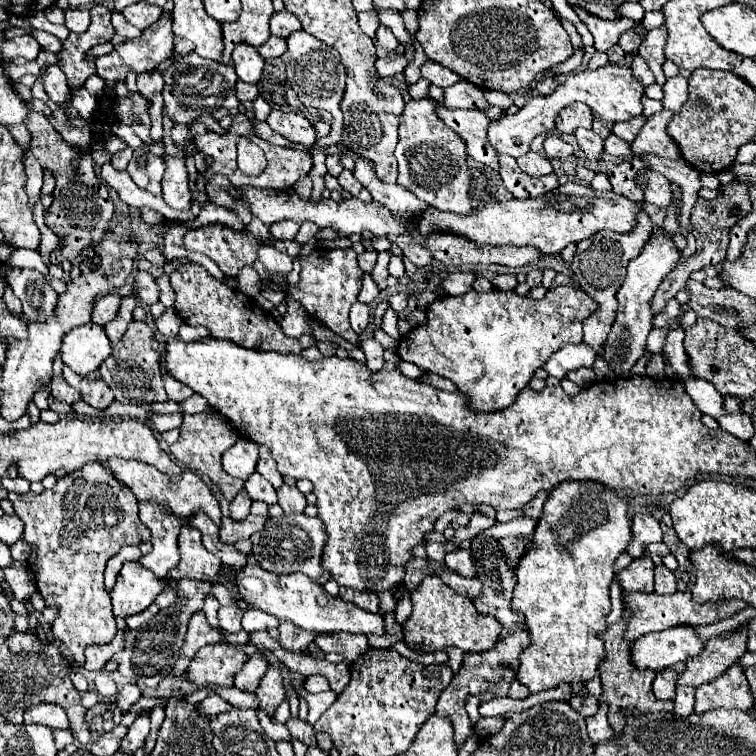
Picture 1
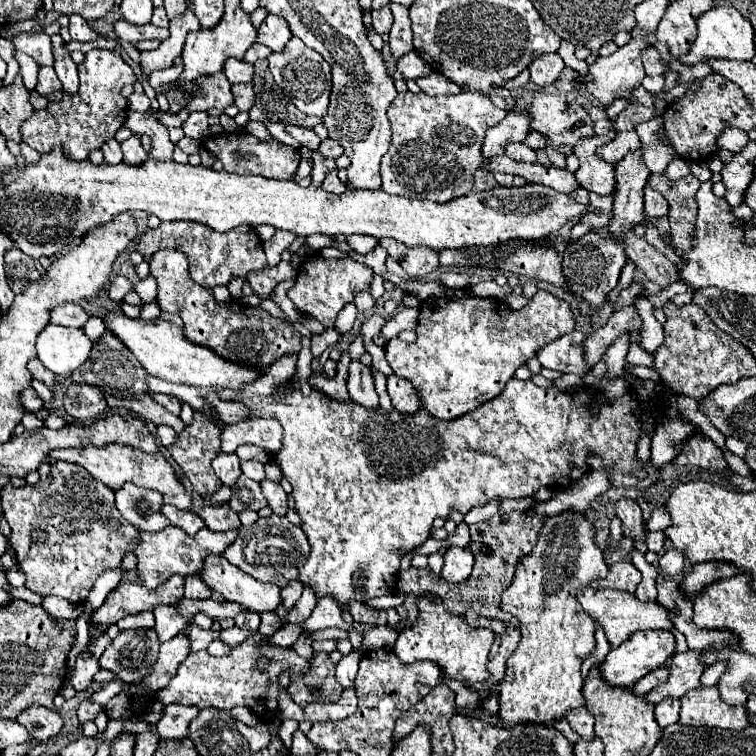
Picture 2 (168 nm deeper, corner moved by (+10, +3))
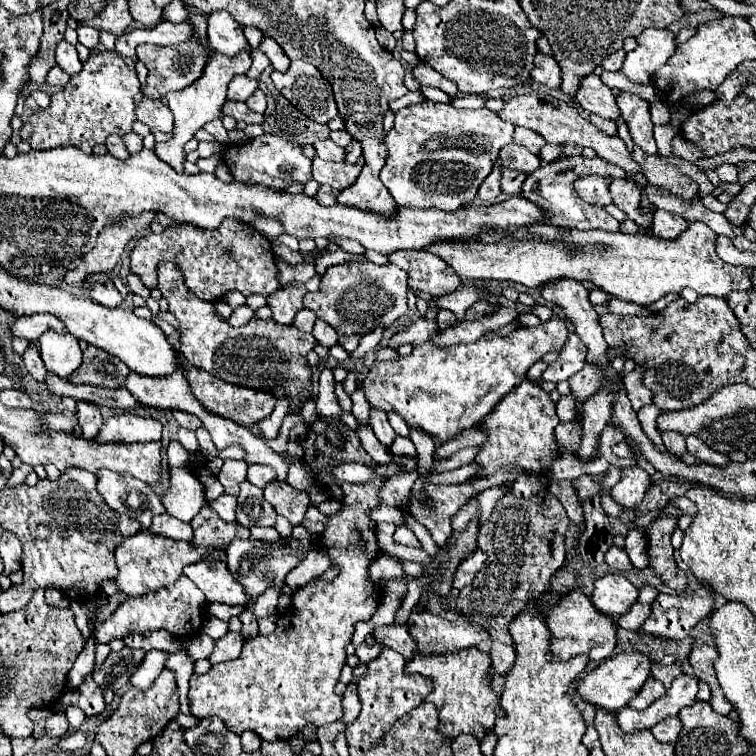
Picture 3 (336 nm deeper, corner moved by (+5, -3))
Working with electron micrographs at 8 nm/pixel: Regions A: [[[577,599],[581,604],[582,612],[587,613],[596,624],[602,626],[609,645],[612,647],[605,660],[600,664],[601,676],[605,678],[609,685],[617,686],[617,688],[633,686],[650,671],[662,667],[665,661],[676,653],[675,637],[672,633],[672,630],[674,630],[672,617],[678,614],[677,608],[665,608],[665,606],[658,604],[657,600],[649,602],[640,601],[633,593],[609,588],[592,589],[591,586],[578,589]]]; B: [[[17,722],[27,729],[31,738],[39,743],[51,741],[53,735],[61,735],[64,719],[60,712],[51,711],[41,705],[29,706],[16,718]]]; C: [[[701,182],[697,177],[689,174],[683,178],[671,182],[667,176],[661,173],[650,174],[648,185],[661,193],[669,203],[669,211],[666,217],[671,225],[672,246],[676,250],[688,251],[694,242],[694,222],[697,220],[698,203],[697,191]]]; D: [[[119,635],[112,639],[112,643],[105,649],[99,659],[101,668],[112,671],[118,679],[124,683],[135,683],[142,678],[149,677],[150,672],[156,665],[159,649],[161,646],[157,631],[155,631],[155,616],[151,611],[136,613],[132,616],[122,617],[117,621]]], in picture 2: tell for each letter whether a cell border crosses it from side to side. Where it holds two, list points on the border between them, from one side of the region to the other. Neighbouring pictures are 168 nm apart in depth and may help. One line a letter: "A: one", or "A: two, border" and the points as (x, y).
A: two, border (671, 630), (638, 630), (617, 646), (612, 647)
B: one
C: one
D: two, border (153, 628), (130, 628), (120, 631)

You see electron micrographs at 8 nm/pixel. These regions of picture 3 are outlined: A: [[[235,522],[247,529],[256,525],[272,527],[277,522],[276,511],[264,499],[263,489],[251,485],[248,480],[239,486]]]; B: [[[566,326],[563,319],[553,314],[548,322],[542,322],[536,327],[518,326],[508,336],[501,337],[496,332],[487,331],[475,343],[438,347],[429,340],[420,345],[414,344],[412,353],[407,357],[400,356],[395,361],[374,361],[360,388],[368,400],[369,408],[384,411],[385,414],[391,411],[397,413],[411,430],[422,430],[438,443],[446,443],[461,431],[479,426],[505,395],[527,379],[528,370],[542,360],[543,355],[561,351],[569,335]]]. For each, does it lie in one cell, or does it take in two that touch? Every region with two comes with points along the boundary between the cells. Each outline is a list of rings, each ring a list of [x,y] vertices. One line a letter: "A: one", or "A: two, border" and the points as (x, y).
A: one
B: one

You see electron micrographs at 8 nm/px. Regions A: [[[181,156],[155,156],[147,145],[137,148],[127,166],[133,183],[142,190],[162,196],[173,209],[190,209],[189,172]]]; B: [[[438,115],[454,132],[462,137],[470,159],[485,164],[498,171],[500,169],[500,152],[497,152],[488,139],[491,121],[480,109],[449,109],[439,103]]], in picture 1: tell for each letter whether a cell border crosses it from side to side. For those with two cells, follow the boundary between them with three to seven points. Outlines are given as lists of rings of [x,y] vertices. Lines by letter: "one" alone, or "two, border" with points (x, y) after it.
A: two, border (163, 158), (165, 168), (161, 178), (162, 195)
B: one

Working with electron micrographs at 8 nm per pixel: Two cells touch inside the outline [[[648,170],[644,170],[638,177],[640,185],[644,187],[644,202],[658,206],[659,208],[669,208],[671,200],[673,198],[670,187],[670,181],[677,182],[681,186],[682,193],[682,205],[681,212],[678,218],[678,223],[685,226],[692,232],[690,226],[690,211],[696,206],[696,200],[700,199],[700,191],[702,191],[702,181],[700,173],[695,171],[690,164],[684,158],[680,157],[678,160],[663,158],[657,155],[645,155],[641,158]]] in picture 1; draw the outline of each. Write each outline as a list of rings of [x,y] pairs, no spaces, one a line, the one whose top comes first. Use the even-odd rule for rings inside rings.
[[[645,155],[641,159],[654,172],[659,172],[669,181],[677,182],[681,186],[682,205],[678,223],[692,232],[690,211],[696,206],[696,200],[700,199],[699,194],[702,191],[700,173],[682,157],[673,160],[657,155]]]
[[[648,168],[638,177],[640,185],[644,187],[644,202],[658,206],[659,208],[669,208],[673,198],[669,179]]]

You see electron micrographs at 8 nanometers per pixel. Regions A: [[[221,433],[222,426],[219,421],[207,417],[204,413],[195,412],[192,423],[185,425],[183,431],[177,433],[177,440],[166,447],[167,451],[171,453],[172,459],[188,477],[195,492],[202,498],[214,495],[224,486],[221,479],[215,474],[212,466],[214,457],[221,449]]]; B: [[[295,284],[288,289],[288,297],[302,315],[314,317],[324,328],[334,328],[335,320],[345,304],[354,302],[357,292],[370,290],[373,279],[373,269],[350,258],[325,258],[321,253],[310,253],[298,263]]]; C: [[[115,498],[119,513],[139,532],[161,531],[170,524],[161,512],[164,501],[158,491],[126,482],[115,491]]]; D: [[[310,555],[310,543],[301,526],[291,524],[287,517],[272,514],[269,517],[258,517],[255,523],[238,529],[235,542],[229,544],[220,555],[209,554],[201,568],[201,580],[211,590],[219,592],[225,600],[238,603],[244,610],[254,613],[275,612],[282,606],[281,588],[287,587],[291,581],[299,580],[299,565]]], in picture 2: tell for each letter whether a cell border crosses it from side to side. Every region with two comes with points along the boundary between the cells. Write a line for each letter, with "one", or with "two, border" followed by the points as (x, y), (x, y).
A: one
B: one
C: one
D: two, border (222, 553), (242, 571), (258, 580), (276, 584), (280, 588)

